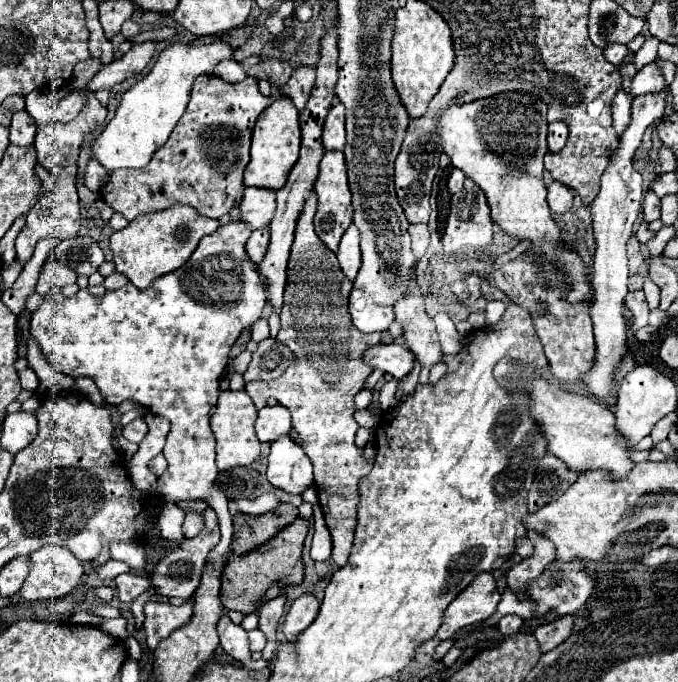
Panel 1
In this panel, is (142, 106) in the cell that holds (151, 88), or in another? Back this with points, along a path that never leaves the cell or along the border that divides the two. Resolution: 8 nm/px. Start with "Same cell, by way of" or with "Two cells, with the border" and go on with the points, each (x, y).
Same cell, by way of (147, 98)

